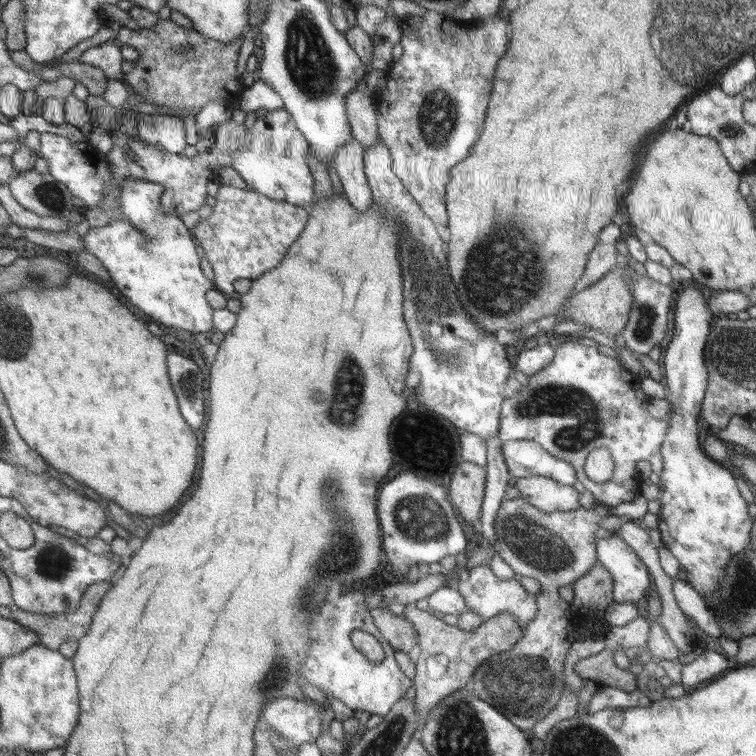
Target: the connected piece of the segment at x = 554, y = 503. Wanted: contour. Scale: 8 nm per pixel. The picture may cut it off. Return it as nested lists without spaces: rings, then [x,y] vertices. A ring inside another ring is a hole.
[[[544,475],[517,478],[513,484],[520,491],[520,498],[542,512],[571,512],[581,508],[580,493],[575,487],[558,483]]]

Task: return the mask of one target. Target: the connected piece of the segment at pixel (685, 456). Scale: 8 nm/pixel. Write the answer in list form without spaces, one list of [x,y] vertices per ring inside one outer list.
[[[693,286],[684,287],[676,303],[675,335],[662,358],[671,426],[662,448],[664,469],[659,475],[663,493],[658,501],[661,505],[658,529],[664,546],[686,568],[687,580],[700,596],[710,596],[716,591],[716,585],[724,579],[726,563],[750,545],[752,528],[748,504],[740,496],[732,472],[710,460],[698,440],[700,404],[703,404],[710,378],[704,354],[712,318],[704,294]]]

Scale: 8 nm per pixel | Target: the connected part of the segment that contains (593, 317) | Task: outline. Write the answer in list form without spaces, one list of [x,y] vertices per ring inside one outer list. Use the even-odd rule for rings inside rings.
[[[621,240],[615,248],[619,253],[617,267],[610,269],[597,284],[583,289],[581,292],[574,293],[572,301],[568,301],[566,304],[568,312],[566,317],[568,319],[585,324],[586,328],[598,330],[599,332],[605,330],[612,333],[612,338],[616,338],[616,335],[620,334],[628,324],[630,308],[632,308],[632,303],[634,303],[631,272],[626,269],[629,266],[627,258],[630,258],[627,245],[624,240]]]

